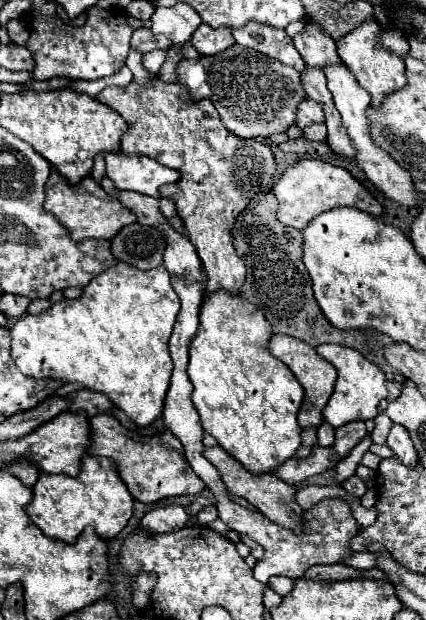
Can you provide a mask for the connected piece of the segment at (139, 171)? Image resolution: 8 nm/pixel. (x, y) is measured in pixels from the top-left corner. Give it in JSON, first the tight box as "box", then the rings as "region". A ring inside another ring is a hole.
{"box":[105,152,179,198],"region":[[[111,152],[105,156],[107,176],[119,190],[133,190],[139,194],[159,198],[159,186],[179,180],[179,172],[161,166],[149,156]]]}

